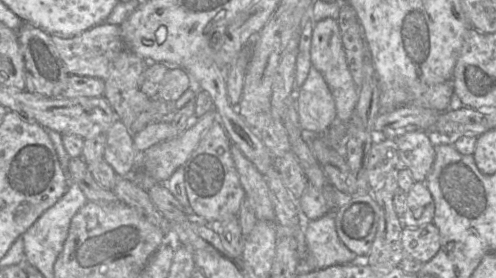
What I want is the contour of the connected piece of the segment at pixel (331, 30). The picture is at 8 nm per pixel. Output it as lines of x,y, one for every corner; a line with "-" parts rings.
325,18
315,23
312,31
310,56
312,66
322,74
331,91
335,102
337,121
348,122
354,114
359,94
347,65
337,20

